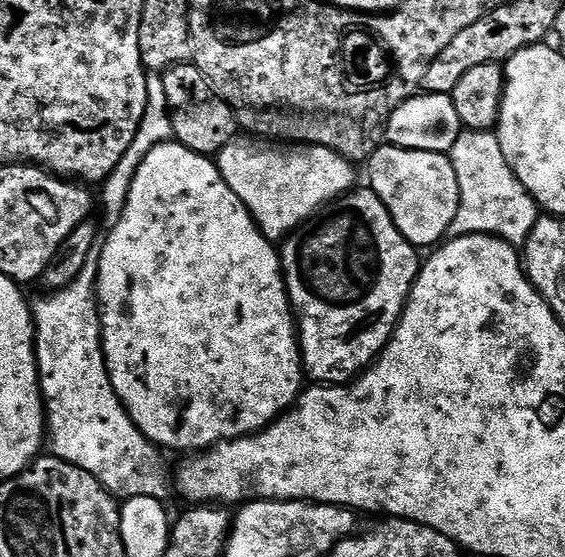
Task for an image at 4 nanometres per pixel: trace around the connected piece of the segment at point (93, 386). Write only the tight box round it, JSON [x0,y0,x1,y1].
[31,248,175,503]

